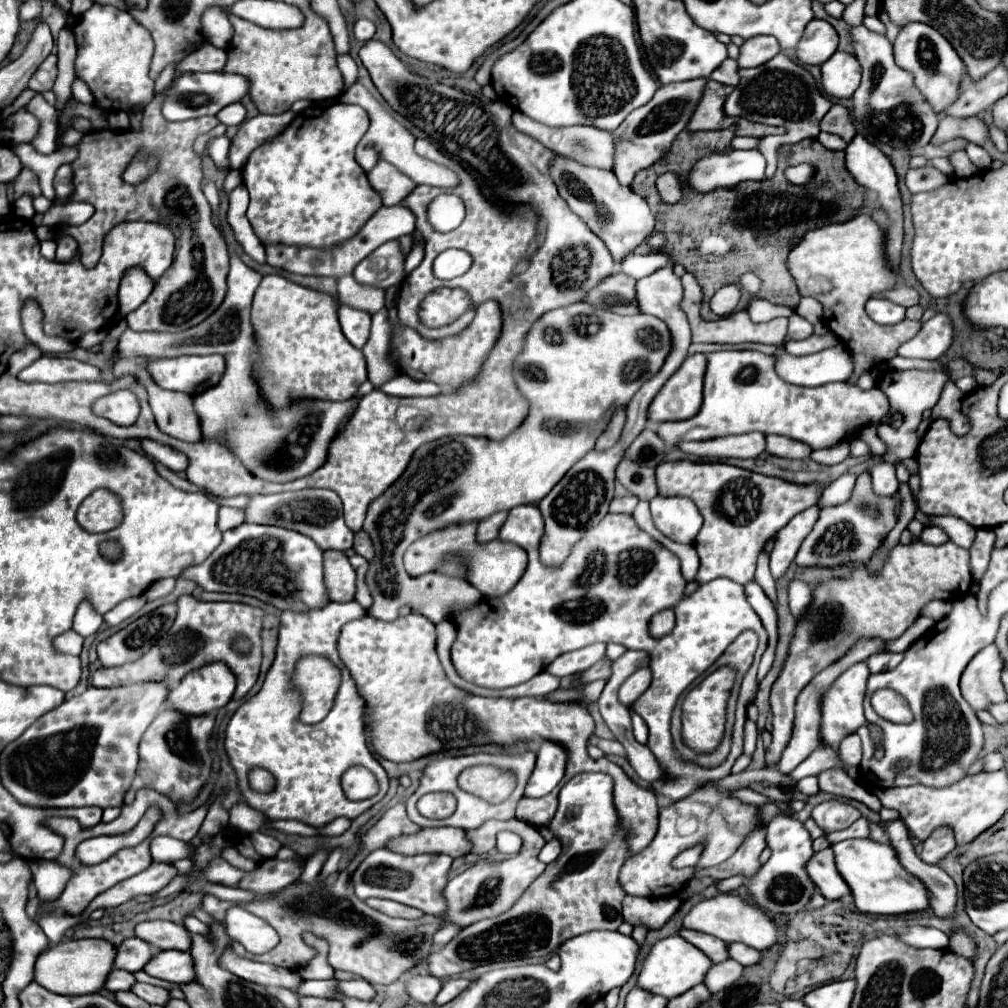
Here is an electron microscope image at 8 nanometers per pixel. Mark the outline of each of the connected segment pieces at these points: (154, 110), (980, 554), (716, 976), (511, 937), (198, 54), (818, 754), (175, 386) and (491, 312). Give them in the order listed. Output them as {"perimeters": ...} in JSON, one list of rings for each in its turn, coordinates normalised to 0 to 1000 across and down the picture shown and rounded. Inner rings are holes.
{"perimeters":[[[[156,94],[151,102],[143,108],[143,118],[141,118],[141,128],[139,130],[109,130],[109,128],[101,128],[101,130],[93,130],[93,132],[85,132],[79,142],[75,142],[73,146],[77,148],[77,156],[71,160],[71,170],[73,170],[73,184],[75,184],[75,191],[71,193],[71,199],[85,199],[93,203],[93,213],[77,225],[65,225],[60,223],[56,227],[56,235],[62,231],[71,233],[77,239],[77,248],[79,250],[81,262],[84,265],[93,265],[99,256],[99,248],[101,247],[101,239],[105,235],[105,231],[109,227],[113,227],[115,223],[123,221],[123,219],[161,219],[165,223],[171,225],[171,229],[177,235],[177,245],[175,245],[175,257],[169,263],[167,271],[163,271],[149,295],[131,311],[127,311],[123,316],[127,320],[129,326],[133,328],[163,328],[163,330],[175,330],[175,328],[183,328],[188,326],[196,320],[200,320],[206,313],[210,313],[218,301],[224,295],[224,275],[226,275],[226,245],[224,239],[220,237],[216,225],[210,221],[210,207],[200,191],[200,160],[192,154],[190,144],[194,140],[196,134],[206,132],[208,128],[212,128],[216,124],[214,116],[200,116],[194,122],[167,122],[161,118],[159,107],[163,100],[162,94]],[[137,152],[149,152],[153,154],[159,162],[155,166],[153,172],[147,174],[147,178],[143,178],[137,184],[129,184],[121,178],[121,172],[125,170],[125,166],[129,164],[129,160],[133,158],[133,154]]],[[[982,523],[970,525],[968,537],[962,543],[962,566],[976,570],[980,557],[982,557],[984,543],[986,543],[986,525],[982,525]]],[[[720,951],[716,955],[708,955],[702,965],[700,965],[700,971],[698,971],[698,977],[702,979],[704,985],[710,985],[710,983],[716,983],[720,981],[722,977],[726,977],[734,967],[736,967],[736,957],[726,953],[726,951]]],[[[575,767],[556,785],[556,797],[546,824],[558,836],[558,846],[520,884],[502,906],[474,914],[458,922],[446,936],[433,939],[425,947],[425,963],[438,971],[454,967],[472,957],[500,951],[538,951],[565,930],[589,924],[611,924],[617,916],[615,896],[619,882],[613,876],[615,860],[621,854],[619,824],[607,799],[607,771],[601,767]]],[[[200,41],[194,45],[187,57],[181,59],[181,63],[174,69],[173,79],[176,78],[181,70],[218,70],[224,63],[224,49],[216,49],[206,41]]],[[[813,737],[813,739],[810,741],[810,745],[784,767],[784,771],[786,771],[788,775],[794,775],[796,771],[812,769],[812,767],[815,767],[815,765],[819,765],[819,763],[825,763],[825,761],[835,761],[845,773],[851,771],[851,763],[849,763],[849,761],[837,761],[837,759],[833,757],[831,747],[825,745],[825,743],[823,743],[821,739],[817,739],[817,737]]],[[[220,352],[163,354],[149,356],[145,362],[157,384],[187,392],[196,392],[216,382],[224,370],[224,358]]],[[[490,298],[482,299],[474,305],[468,322],[464,326],[460,326],[460,330],[456,330],[452,334],[444,334],[440,338],[433,338],[433,340],[423,338],[411,326],[397,322],[397,318],[393,314],[393,307],[387,307],[385,311],[387,311],[393,326],[397,326],[397,330],[393,330],[393,346],[395,346],[393,356],[395,356],[399,370],[403,370],[411,376],[425,376],[425,378],[431,378],[431,380],[442,382],[442,384],[454,384],[454,382],[470,376],[482,357],[484,346],[488,346],[488,342],[492,340],[492,334],[496,330],[496,305]]]]}

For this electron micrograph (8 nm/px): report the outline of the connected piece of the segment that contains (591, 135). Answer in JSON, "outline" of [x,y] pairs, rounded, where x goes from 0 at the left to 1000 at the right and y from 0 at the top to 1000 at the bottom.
{"outline":[[[512,110],[512,128],[534,138],[540,146],[554,150],[556,154],[565,154],[571,156],[571,160],[579,160],[579,164],[591,164],[591,166],[599,166],[599,168],[607,168],[607,134],[599,132],[595,128],[587,128],[587,126],[579,126],[579,124],[567,124],[567,126],[544,126],[538,122],[528,120],[526,116],[522,116],[520,112]]]}

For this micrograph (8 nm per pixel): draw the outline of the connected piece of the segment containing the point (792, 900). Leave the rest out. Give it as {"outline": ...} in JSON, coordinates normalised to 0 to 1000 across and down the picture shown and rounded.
{"outline":[[[776,807],[768,809],[768,813],[762,816],[761,839],[766,842],[766,850],[752,862],[750,868],[742,874],[742,888],[748,898],[758,902],[764,908],[786,908],[800,900],[804,894],[804,888],[810,884],[806,872],[800,868],[800,854],[806,850],[806,830],[798,816],[792,813],[780,811]]]}

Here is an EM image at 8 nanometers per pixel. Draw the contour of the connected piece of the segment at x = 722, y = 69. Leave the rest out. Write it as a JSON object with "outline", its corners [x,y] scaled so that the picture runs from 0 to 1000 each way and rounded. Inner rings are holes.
{"outline":[[[720,59],[712,68],[706,70],[704,74],[708,80],[712,82],[718,82],[718,84],[730,84],[732,82],[732,64],[728,59]]]}

